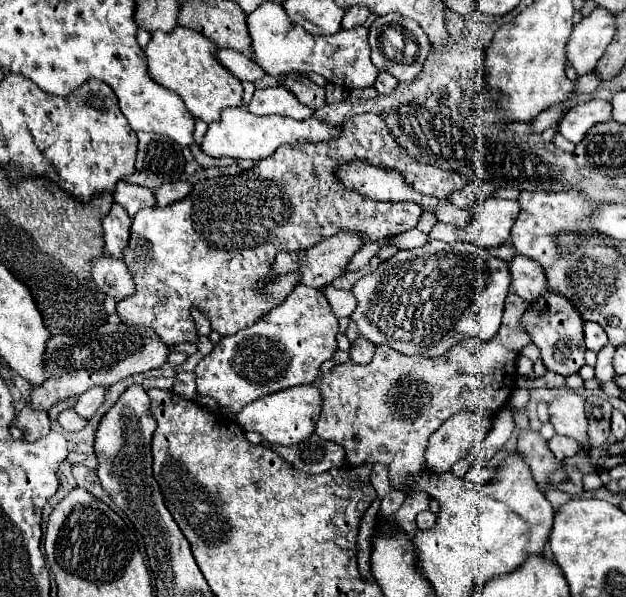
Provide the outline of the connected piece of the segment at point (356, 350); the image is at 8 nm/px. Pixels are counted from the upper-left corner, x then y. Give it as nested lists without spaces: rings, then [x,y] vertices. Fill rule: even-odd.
[[[357,338],[351,342],[351,348],[349,348],[349,360],[353,364],[367,364],[371,362],[373,358],[373,352],[375,352],[375,344],[367,342],[365,338]]]

